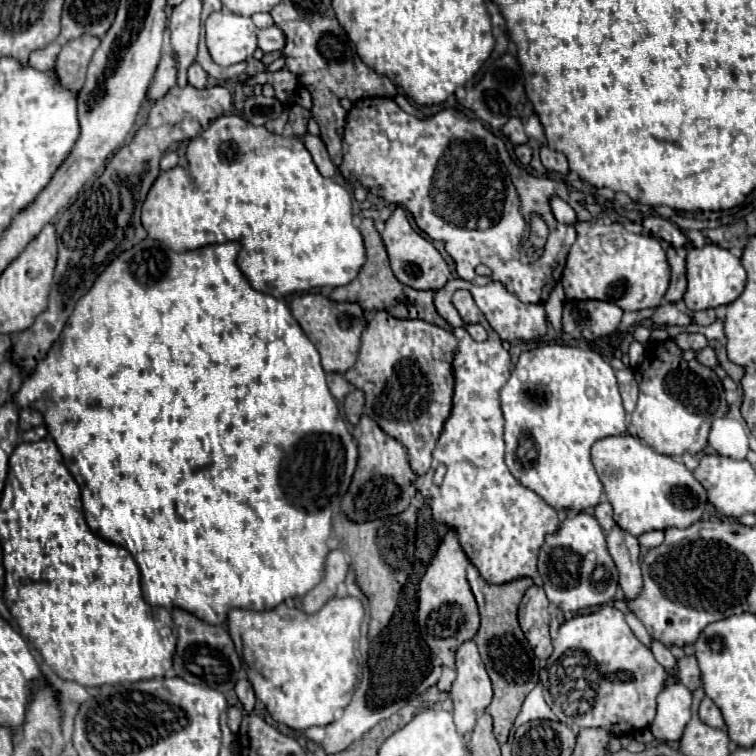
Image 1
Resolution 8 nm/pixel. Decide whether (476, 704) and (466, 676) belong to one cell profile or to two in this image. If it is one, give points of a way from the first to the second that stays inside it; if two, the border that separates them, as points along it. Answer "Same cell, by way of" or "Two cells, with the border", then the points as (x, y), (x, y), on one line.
Same cell, by way of (471, 690)

